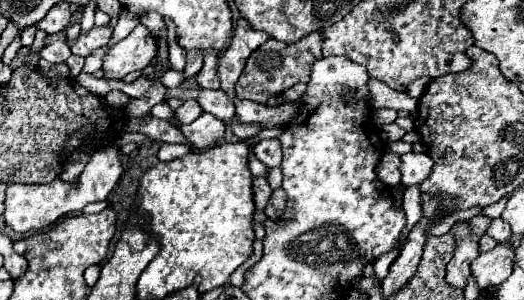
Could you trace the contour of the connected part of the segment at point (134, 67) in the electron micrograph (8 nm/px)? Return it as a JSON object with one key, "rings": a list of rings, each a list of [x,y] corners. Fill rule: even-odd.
{"rings":[[[138,23],[126,39],[118,41],[106,51],[102,63],[106,79],[124,79],[132,71],[142,71],[144,67],[148,67],[154,53],[156,53],[154,37],[144,25]]]}

